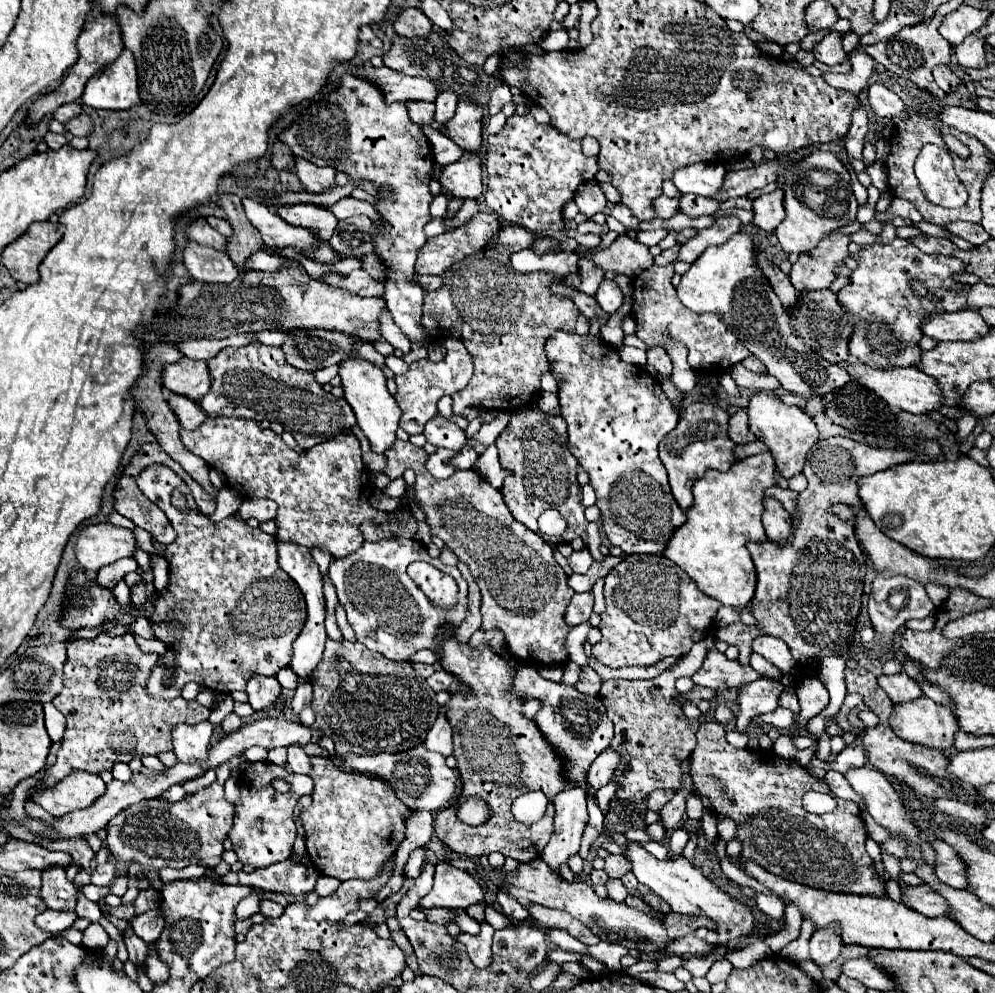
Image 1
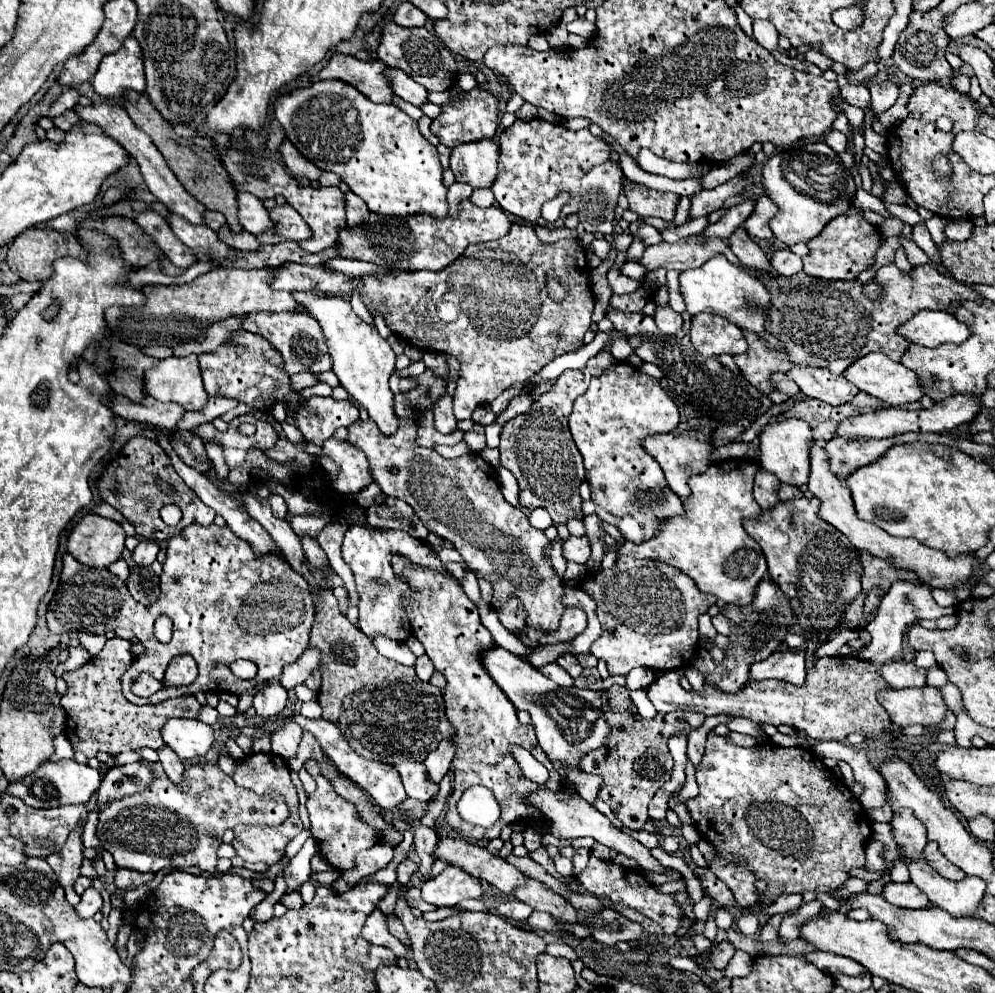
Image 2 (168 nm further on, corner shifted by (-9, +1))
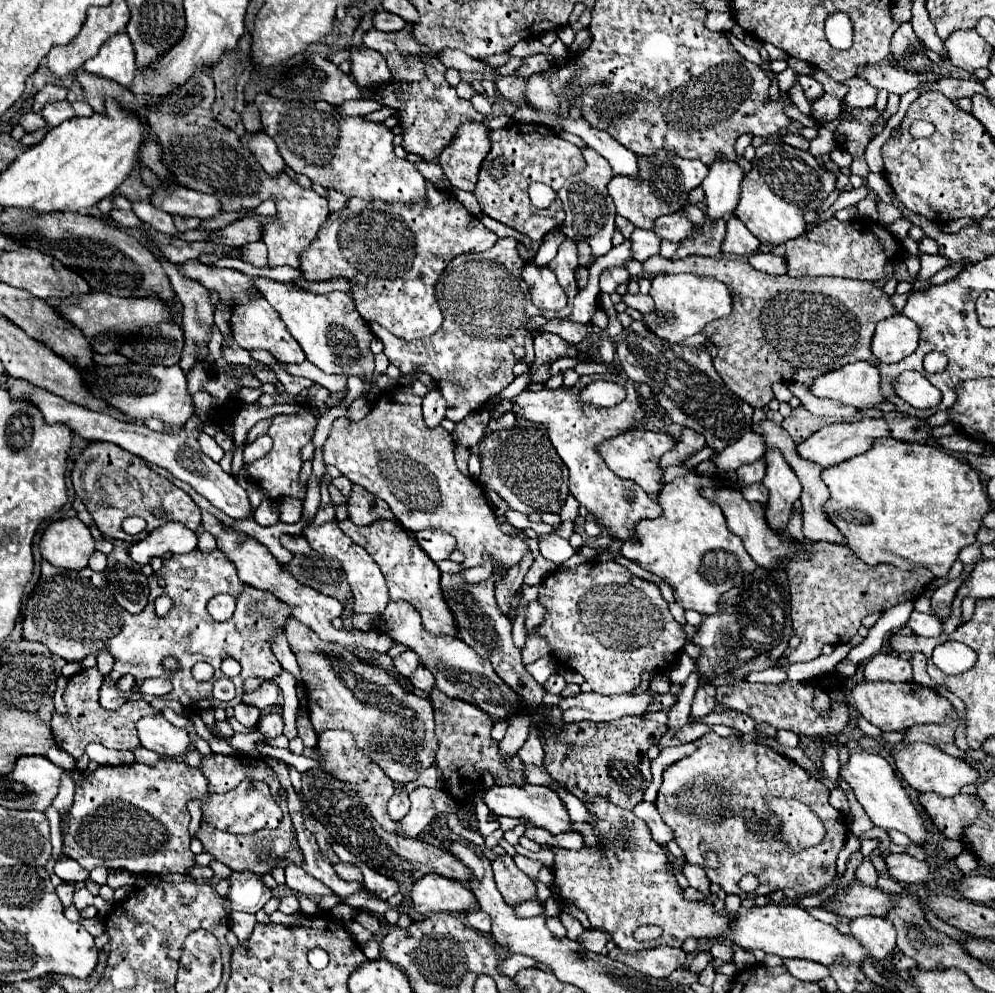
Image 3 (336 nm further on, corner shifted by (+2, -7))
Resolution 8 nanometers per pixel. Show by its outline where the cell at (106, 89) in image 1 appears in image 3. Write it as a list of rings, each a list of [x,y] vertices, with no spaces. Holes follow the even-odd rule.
[[[117,33],[115,37],[107,39],[107,43],[101,45],[99,53],[93,59],[89,59],[83,65],[83,69],[87,73],[107,77],[123,85],[125,89],[131,89],[137,67],[135,67],[133,45],[127,33]]]

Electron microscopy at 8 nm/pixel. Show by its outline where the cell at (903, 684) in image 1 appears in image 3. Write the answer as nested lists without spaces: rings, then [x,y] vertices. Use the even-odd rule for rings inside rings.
[[[877,653],[865,663],[865,681],[889,681],[889,683],[913,682],[913,670],[907,659]]]

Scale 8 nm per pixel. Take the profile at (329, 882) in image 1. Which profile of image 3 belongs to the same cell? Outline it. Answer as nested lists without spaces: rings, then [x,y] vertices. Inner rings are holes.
[[[339,863],[339,865],[335,865],[335,871],[345,881],[363,881],[361,869],[355,867],[355,865],[351,865],[351,863]]]

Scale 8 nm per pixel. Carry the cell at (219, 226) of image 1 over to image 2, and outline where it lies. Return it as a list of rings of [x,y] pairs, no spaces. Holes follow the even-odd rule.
[[[204,211],[204,225],[208,225],[210,229],[218,231],[224,223],[226,223],[226,219],[222,217],[222,213],[218,213],[218,211]]]

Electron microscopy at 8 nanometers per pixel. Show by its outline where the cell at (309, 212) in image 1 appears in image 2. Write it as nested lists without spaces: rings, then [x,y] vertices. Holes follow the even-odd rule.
[[[280,205],[268,211],[276,229],[270,233],[262,233],[256,239],[260,243],[278,243],[278,241],[304,241],[310,237],[310,227],[302,219],[302,215],[292,205]]]

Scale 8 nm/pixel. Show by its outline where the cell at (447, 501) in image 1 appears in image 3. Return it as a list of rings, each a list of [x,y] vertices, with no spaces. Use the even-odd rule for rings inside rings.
[[[395,387],[379,395],[365,419],[335,419],[323,445],[323,459],[327,465],[335,465],[351,483],[383,499],[409,533],[441,529],[453,535],[457,549],[465,555],[465,569],[483,565],[483,557],[489,555],[493,559],[495,581],[501,581],[529,553],[527,535],[523,531],[517,531],[517,535],[505,535],[501,531],[483,487],[457,469],[453,449],[455,443],[443,427],[427,429],[423,423],[421,397],[411,387]]]

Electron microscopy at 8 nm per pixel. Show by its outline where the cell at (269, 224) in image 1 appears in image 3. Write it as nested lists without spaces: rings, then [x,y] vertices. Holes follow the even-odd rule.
[[[165,183],[171,193],[163,197],[163,193],[153,193],[151,203],[171,215],[181,215],[181,217],[199,217],[199,219],[211,219],[221,213],[221,203],[217,197],[191,191],[185,187],[175,187]]]

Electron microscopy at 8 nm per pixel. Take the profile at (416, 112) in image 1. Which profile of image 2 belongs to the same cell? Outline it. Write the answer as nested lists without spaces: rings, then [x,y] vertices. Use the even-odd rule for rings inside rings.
[[[386,67],[386,81],[390,81],[390,89],[394,89],[394,95],[402,97],[404,101],[420,107],[426,101],[428,91],[422,89],[422,85],[414,83],[410,75],[402,73],[400,69]]]

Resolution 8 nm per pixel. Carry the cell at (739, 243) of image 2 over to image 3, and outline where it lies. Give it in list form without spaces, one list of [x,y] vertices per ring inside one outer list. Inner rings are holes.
[[[707,221],[705,225],[695,225],[695,231],[681,243],[675,257],[685,255],[705,255],[705,257],[719,257],[721,255],[721,243],[725,239],[727,227],[725,221]]]

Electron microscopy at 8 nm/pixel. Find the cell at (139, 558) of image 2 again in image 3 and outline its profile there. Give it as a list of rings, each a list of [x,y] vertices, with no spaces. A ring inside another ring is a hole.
[[[167,523],[167,527],[155,529],[149,537],[129,547],[129,557],[139,565],[149,565],[153,557],[171,553],[189,553],[197,547],[197,535],[179,523]]]

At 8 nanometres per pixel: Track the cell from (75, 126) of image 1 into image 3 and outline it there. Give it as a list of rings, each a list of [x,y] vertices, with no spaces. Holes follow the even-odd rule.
[[[25,113],[21,119],[19,119],[19,125],[31,133],[31,131],[37,131],[37,129],[45,129],[47,127],[47,121],[43,117],[39,117],[39,113]]]

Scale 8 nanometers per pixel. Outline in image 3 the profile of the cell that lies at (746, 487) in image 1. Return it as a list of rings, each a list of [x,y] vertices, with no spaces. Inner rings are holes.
[[[687,473],[673,479],[661,489],[657,497],[657,503],[663,507],[663,517],[645,519],[639,523],[635,531],[641,535],[641,543],[629,541],[621,547],[621,555],[625,559],[635,561],[643,569],[669,583],[675,601],[683,609],[695,609],[701,615],[719,613],[721,595],[741,585],[743,577],[757,569],[755,561],[745,551],[743,541],[727,529],[721,507],[699,493],[699,489],[717,485],[719,479],[703,477],[697,473]]]

